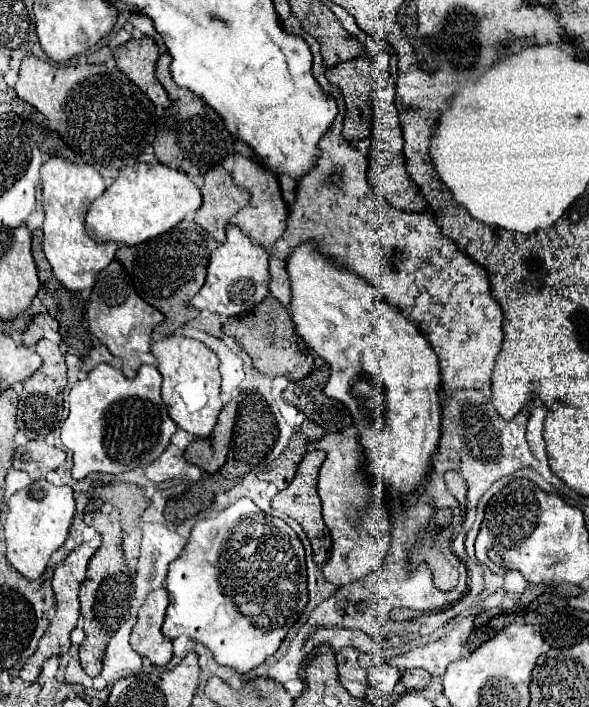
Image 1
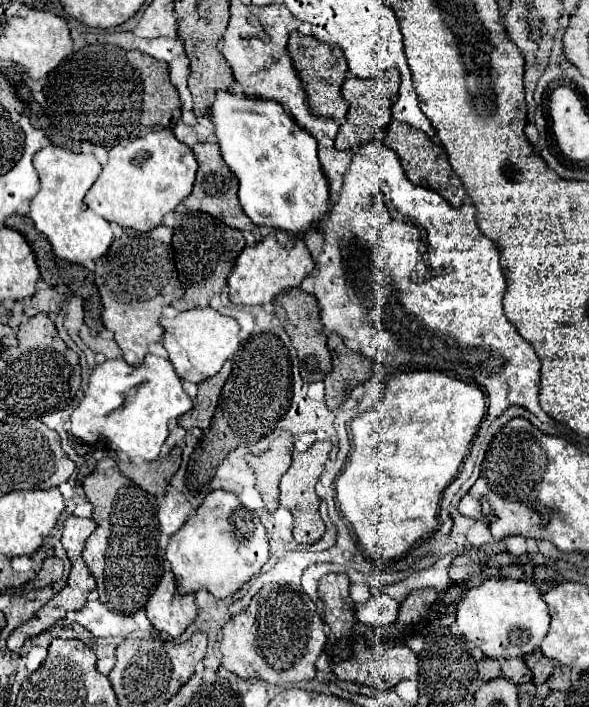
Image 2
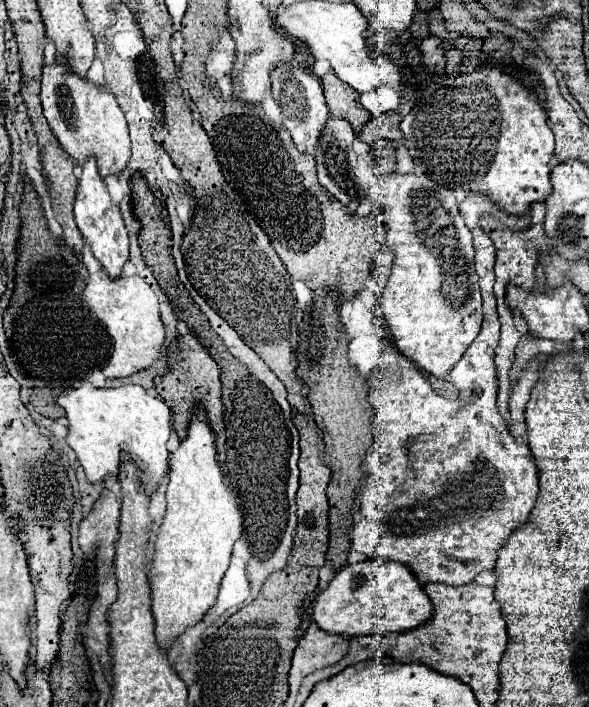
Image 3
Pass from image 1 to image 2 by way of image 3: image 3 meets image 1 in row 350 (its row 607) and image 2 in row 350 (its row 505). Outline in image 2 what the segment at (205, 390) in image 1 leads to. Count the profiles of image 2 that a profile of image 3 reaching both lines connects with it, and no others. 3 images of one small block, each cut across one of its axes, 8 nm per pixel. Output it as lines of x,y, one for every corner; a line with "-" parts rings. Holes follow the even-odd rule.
210,306
180,312
176,318
162,318
160,324
164,326
162,346
168,350
168,358
174,364
176,374
182,380
190,380
196,384
216,374
240,346
238,322
230,316
220,314

